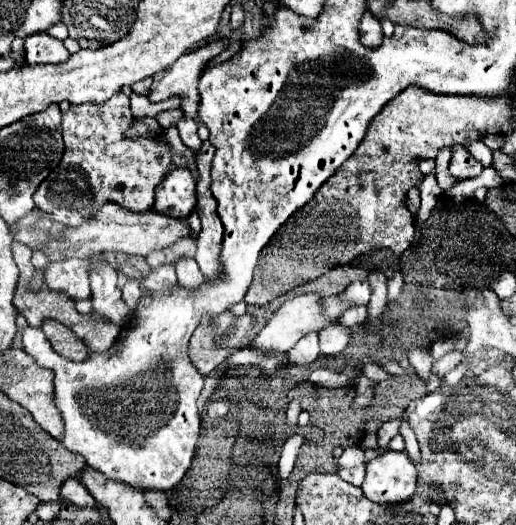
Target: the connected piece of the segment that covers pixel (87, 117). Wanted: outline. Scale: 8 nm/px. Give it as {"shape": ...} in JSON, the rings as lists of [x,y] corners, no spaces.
{"shape":[[[117,92],[117,96],[111,96],[111,100],[93,104],[83,102],[73,106],[69,112],[63,114],[63,142],[65,142],[65,154],[59,162],[59,166],[45,178],[45,182],[35,192],[35,210],[41,210],[53,218],[57,218],[65,226],[77,226],[85,218],[93,218],[95,212],[105,202],[115,202],[131,212],[145,212],[153,208],[153,192],[157,184],[165,178],[165,174],[171,168],[171,154],[165,144],[159,140],[129,140],[125,132],[129,130],[129,122],[133,122],[133,114],[129,108],[129,96],[123,92]]]}

